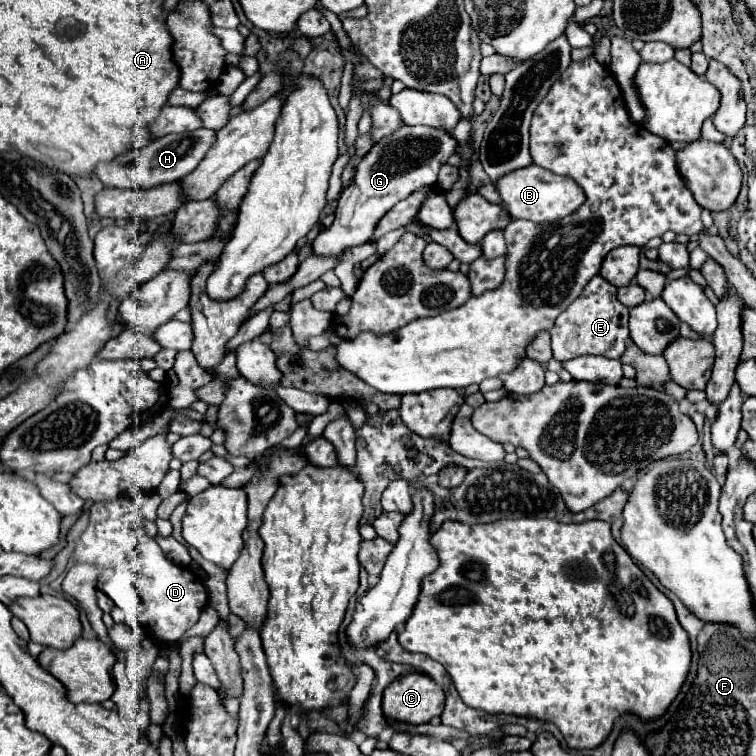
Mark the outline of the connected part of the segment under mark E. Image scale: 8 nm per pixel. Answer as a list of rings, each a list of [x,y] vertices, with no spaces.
[[[595,276],[581,292],[581,296],[555,320],[555,326],[549,330],[553,338],[553,358],[563,364],[577,356],[607,356],[607,358],[621,358],[627,346],[631,344],[630,331],[628,328],[629,308],[619,302],[617,288],[605,282],[601,276]]]

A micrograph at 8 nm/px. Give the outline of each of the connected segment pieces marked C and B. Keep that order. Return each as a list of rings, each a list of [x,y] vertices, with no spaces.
[[[409,672],[395,678],[383,692],[383,714],[391,722],[425,724],[443,712],[445,694],[425,674]]]
[[[535,164],[503,176],[495,186],[513,218],[531,220],[531,222],[539,222],[539,224],[561,220],[561,218],[573,214],[575,210],[579,210],[579,206],[585,202],[583,190],[579,190],[579,186],[575,186],[569,178],[559,178],[559,176],[551,174],[549,170],[543,170]]]

